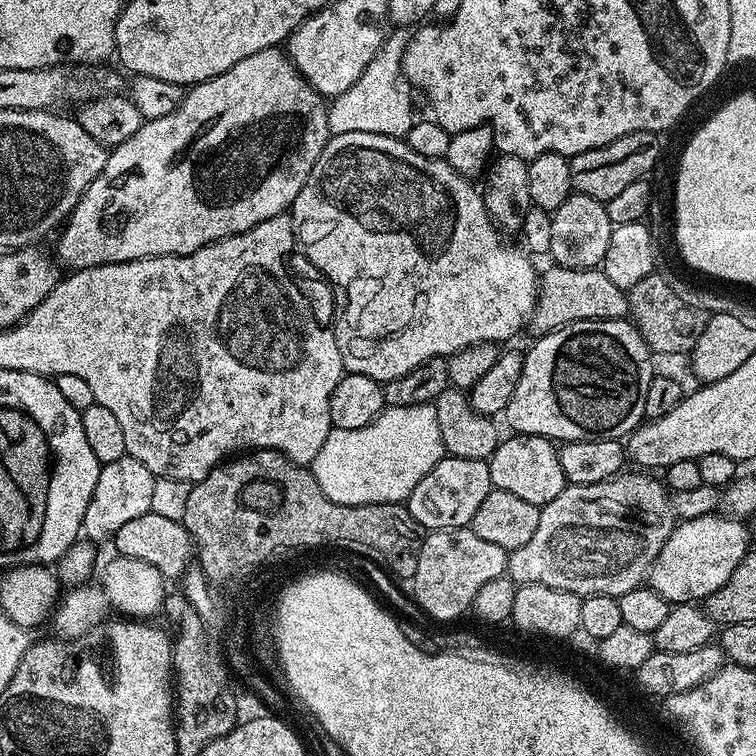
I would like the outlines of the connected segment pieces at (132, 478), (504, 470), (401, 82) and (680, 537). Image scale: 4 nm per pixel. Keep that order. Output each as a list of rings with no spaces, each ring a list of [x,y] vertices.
[[[123,456],[114,462],[103,465],[98,474],[98,486],[94,486],[94,494],[90,498],[90,506],[86,506],[86,514],[80,527],[83,539],[100,546],[103,540],[111,541],[126,526],[126,522],[152,511],[151,496],[154,494],[154,482],[157,476],[138,458]]]
[[[512,434],[509,437],[509,440],[508,437],[501,439],[487,461],[493,488],[507,490],[509,494],[537,506],[554,502],[554,498],[558,498],[566,487],[562,464],[558,462],[557,445],[545,436]]]
[[[400,26],[389,31],[370,66],[362,70],[362,76],[350,90],[331,97],[328,104],[328,130],[332,136],[338,134],[382,134],[383,136],[407,137],[412,116],[412,96],[408,79],[402,70],[402,58],[410,39],[407,27]]]
[[[723,514],[680,520],[670,538],[666,538],[666,546],[662,546],[658,558],[652,563],[647,583],[673,606],[707,600],[714,590],[722,590],[722,586],[726,586],[730,574],[738,570],[748,552],[748,526],[745,521],[733,520]]]

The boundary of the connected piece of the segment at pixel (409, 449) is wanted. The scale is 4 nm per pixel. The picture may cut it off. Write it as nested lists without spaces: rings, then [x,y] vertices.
[[[435,403],[422,406],[385,407],[383,412],[370,422],[370,426],[362,426],[358,430],[342,430],[333,428],[326,434],[326,442],[322,442],[322,450],[312,459],[310,470],[322,486],[322,494],[330,498],[330,502],[338,502],[346,506],[359,504],[404,504],[408,495],[438,466],[440,459],[445,456],[442,430],[438,430]]]

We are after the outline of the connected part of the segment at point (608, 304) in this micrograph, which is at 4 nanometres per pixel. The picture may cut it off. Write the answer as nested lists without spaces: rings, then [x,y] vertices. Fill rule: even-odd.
[[[599,267],[594,268],[552,268],[543,269],[538,280],[538,291],[536,293],[536,309],[532,312],[532,319],[528,321],[527,331],[532,331],[533,337],[545,336],[548,332],[553,332],[555,328],[561,328],[574,322],[583,320],[623,320],[628,316],[628,293],[623,288],[614,286],[610,278]]]

